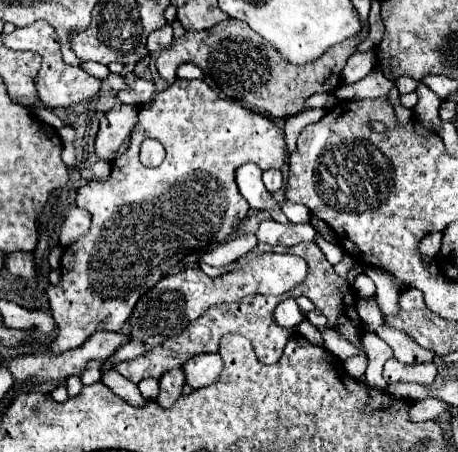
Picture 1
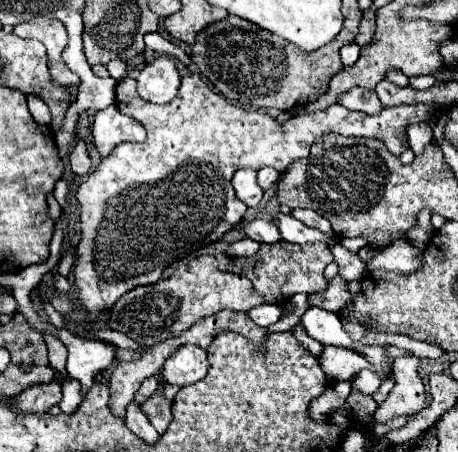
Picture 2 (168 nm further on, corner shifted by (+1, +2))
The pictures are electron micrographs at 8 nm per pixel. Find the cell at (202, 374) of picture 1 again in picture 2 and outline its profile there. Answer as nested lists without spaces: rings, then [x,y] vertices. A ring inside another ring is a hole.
[[[185,345],[179,347],[167,361],[163,369],[163,379],[179,387],[193,385],[207,375],[207,351],[201,347]]]

